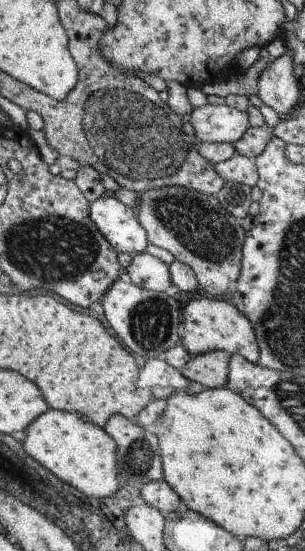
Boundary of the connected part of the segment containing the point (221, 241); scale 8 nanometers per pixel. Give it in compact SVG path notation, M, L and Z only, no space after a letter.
M161 186L160 188L149 188L141 193L139 196L139 204L138 207L134 208L136 211L137 219L141 224L141 227L145 229L147 232L148 242L153 245L157 245L157 247L163 247L163 249L167 249L169 253L172 253L175 256L176 260L182 261L187 265L190 265L195 272L195 275L198 279L198 284L201 285L209 295L223 295L226 291L233 289L238 277L240 276L240 271L242 268L242 245L246 236L246 231L243 230L241 226L242 220L233 217L224 207L221 205L221 202L217 197L212 195L205 195L201 192L196 192L195 190L181 187L181 186Z

